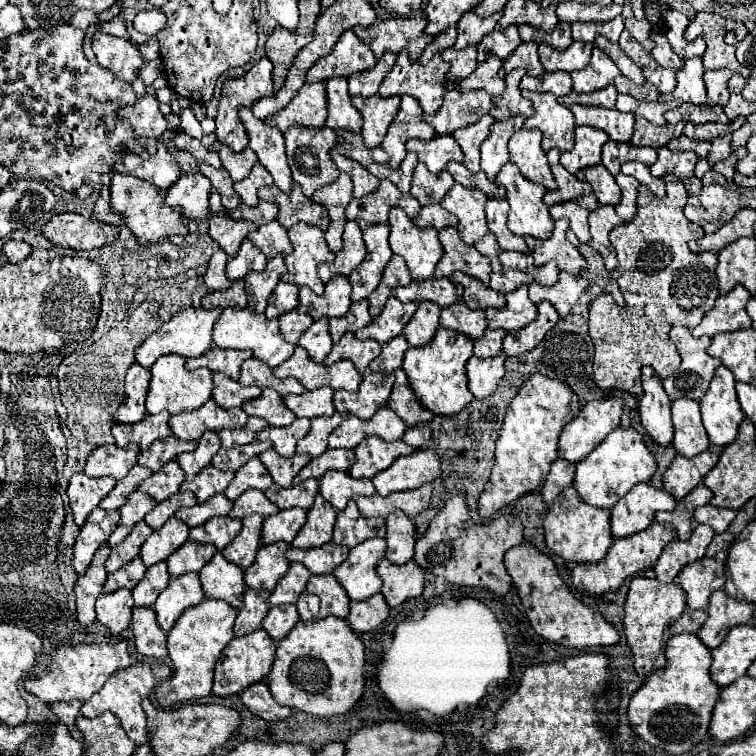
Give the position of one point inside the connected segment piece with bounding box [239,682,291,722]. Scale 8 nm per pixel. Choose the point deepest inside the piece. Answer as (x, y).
(257, 698)

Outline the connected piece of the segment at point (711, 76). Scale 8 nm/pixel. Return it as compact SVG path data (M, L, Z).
M707 70L703 74L703 82L707 88L707 106L725 106L729 102L727 82L733 72L727 70Z

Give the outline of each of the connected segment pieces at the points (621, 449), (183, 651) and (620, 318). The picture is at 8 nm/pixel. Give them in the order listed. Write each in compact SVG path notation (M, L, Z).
M615 428L607 438L577 464L573 486L579 498L595 508L611 508L621 496L625 496L635 484L649 482L657 470L655 456L647 450L643 436L631 428Z
M203 600L179 616L173 630L167 634L167 650L175 672L155 688L155 698L161 708L171 708L209 696L213 684L213 666L233 638L233 622L235 608L223 604L223 600Z
M665 176L667 196L657 198L649 192L647 186L639 188L637 196L637 216L633 222L621 224L619 228L611 230L611 244L617 252L617 268L611 272L615 282L619 284L621 294L625 296L627 304L625 308L619 308L613 302L591 302L589 306L589 332L595 344L595 358L593 358L593 372L595 372L595 384L599 388L611 388L611 390L623 390L633 396L641 396L641 368L651 366L661 380L669 378L681 364L681 356L675 348L675 344L669 340L669 330L673 326L687 326L695 328L705 312L709 312L719 298L717 290L717 256L713 252L701 252L693 254L687 246L689 240L703 236L703 228L689 222L683 216L683 208L687 202L687 190L683 188L683 182L677 176Z

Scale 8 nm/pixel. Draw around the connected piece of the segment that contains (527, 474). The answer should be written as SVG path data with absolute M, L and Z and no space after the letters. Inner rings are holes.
M543 374L531 376L513 398L505 412L505 420L495 442L495 464L477 500L477 510L481 518L489 518L499 508L521 498L523 494L537 492L547 478L551 464L557 458L557 440L565 424L569 424L579 414L579 400L567 384L561 380L547 378Z

